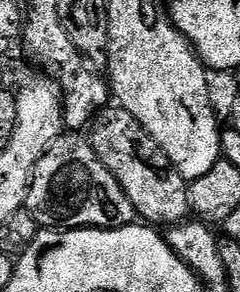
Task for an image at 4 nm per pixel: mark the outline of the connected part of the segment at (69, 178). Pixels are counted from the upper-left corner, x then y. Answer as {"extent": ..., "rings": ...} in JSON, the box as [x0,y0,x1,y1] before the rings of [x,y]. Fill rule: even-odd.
{"extent":[26,137,136,229],"rings":[[[63,137],[44,153],[44,157],[34,166],[34,180],[30,182],[30,195],[26,198],[26,207],[36,217],[42,229],[85,229],[100,227],[113,229],[129,227],[135,222],[136,212],[132,201],[116,181],[116,177],[100,161],[100,157],[90,148],[85,138],[69,139]]]}

